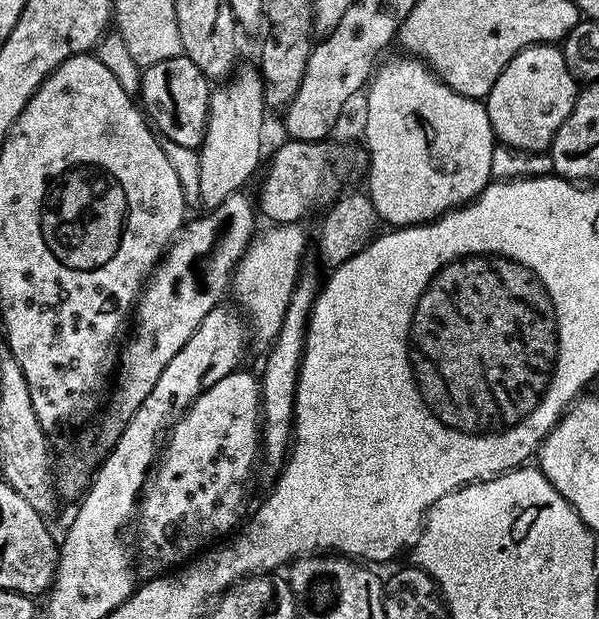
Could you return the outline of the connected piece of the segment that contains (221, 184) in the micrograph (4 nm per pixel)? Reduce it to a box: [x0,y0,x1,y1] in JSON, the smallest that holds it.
[197,63,264,210]

